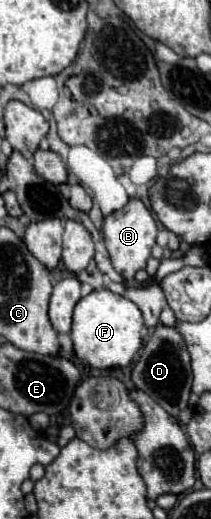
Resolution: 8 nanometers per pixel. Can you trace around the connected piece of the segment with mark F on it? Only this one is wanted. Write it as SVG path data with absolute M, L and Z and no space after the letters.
M106 288L84 296L74 308L72 342L76 356L92 368L116 368L128 366L142 346L142 312L124 296L118 296Z

